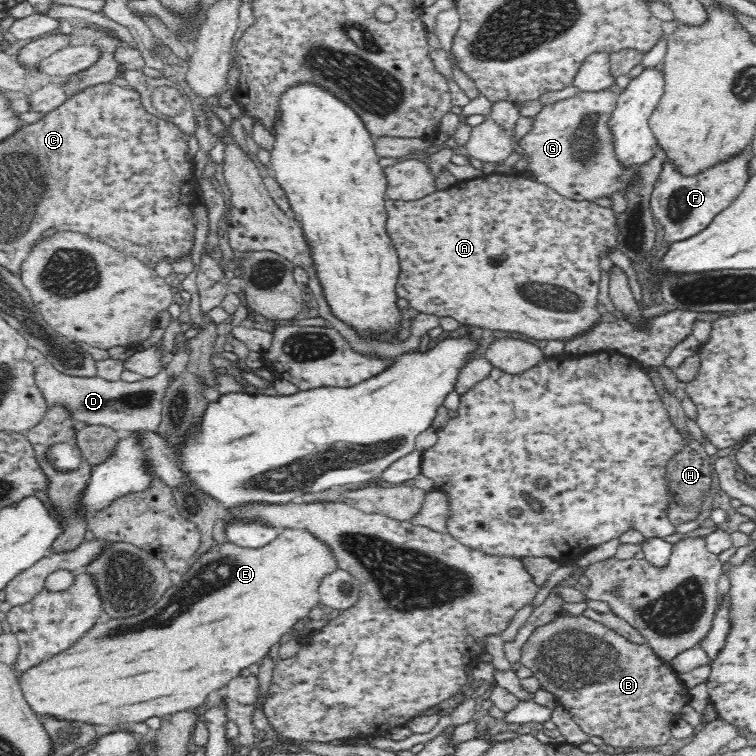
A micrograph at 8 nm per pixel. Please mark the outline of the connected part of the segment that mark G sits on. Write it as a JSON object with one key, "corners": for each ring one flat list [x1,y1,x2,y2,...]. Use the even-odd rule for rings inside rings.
{"corners":[[610,89,600,92,576,93,568,98,562,98,554,103,544,105,532,117,530,130,517,140,520,146,520,158,526,160,526,174,529,179,554,189,564,198,574,201,600,200,612,198,614,194,624,194,632,182,638,178,638,169,634,165,624,165,617,158,614,149,614,136,609,120,617,103,617,94]]}

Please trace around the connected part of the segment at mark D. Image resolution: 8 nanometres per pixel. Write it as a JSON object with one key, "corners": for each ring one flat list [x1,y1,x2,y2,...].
{"corners":[[28,345,26,351,26,357,29,362,35,367,35,380,41,389,41,393,47,400,49,406,54,404,62,404,68,407,71,416,75,421,83,421,88,426,108,426,113,430,126,430,132,432,147,431,150,433,156,433,162,419,163,398,168,388,168,378,171,375,180,375,190,364,190,356,185,351,178,351,172,356,172,361,167,364,166,370,162,370,154,378,143,378,138,382,124,382,124,380,118,380,116,382,110,382,100,376,94,377,78,377,68,376,60,373,56,368,46,359,37,348]]}

